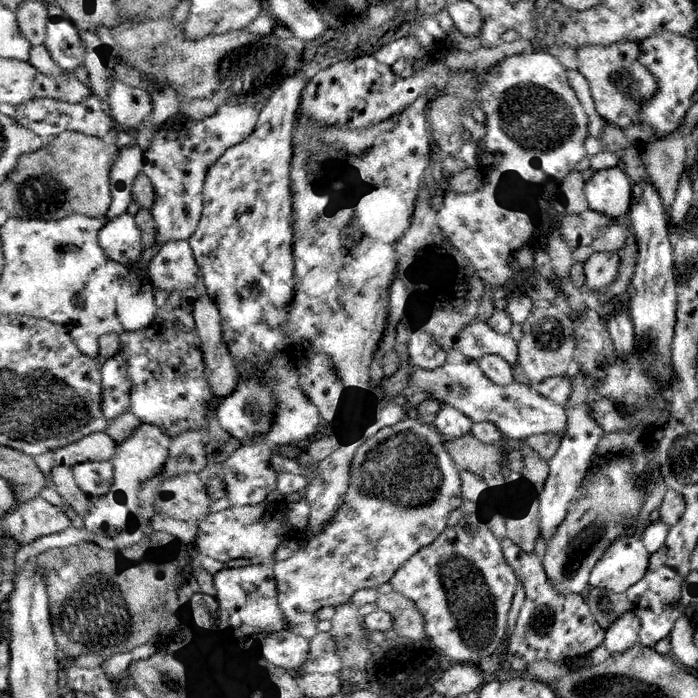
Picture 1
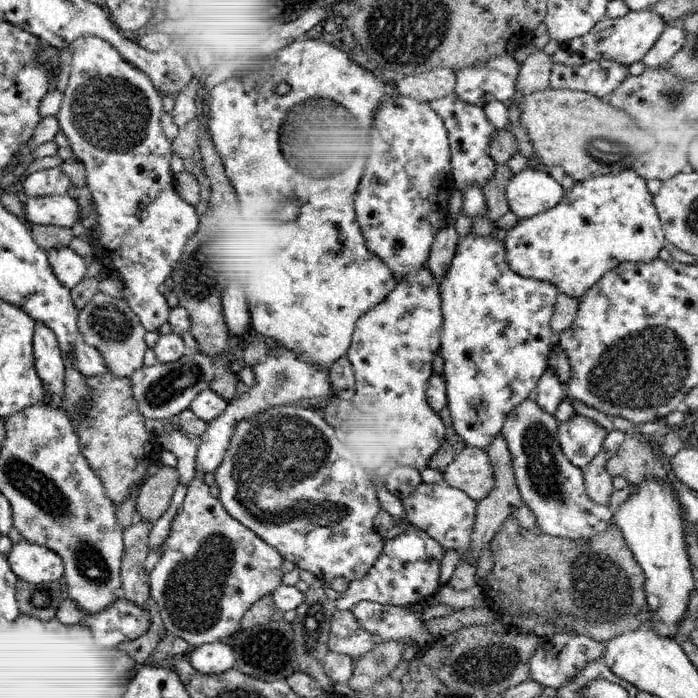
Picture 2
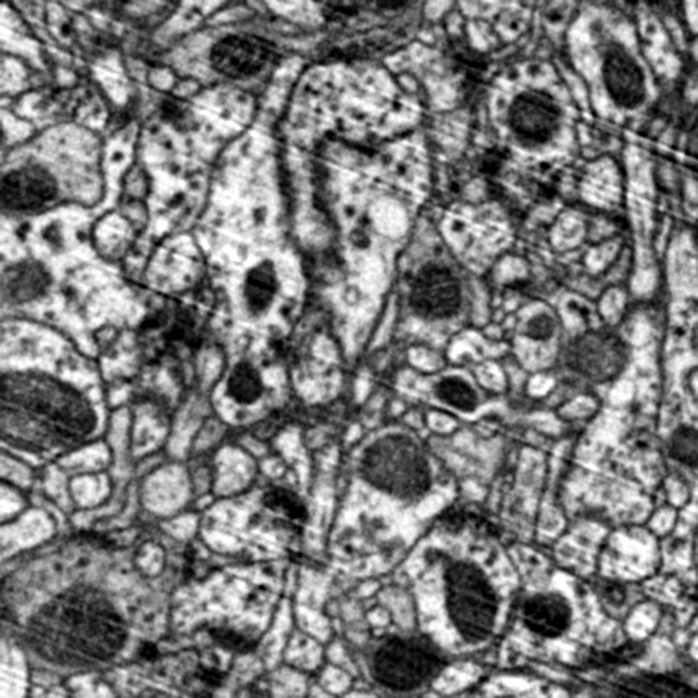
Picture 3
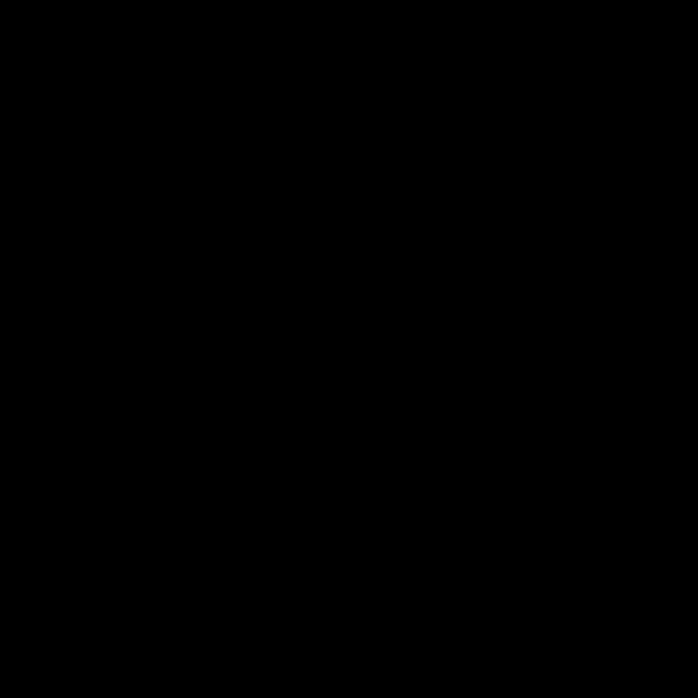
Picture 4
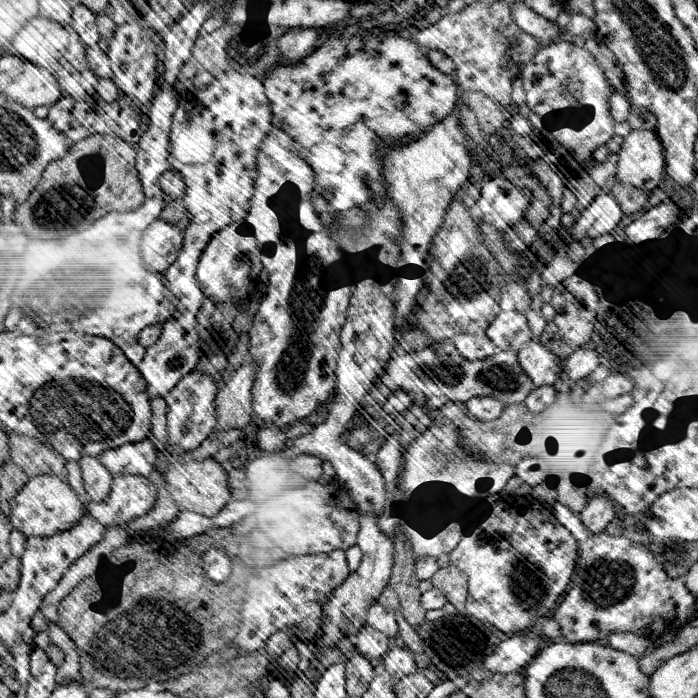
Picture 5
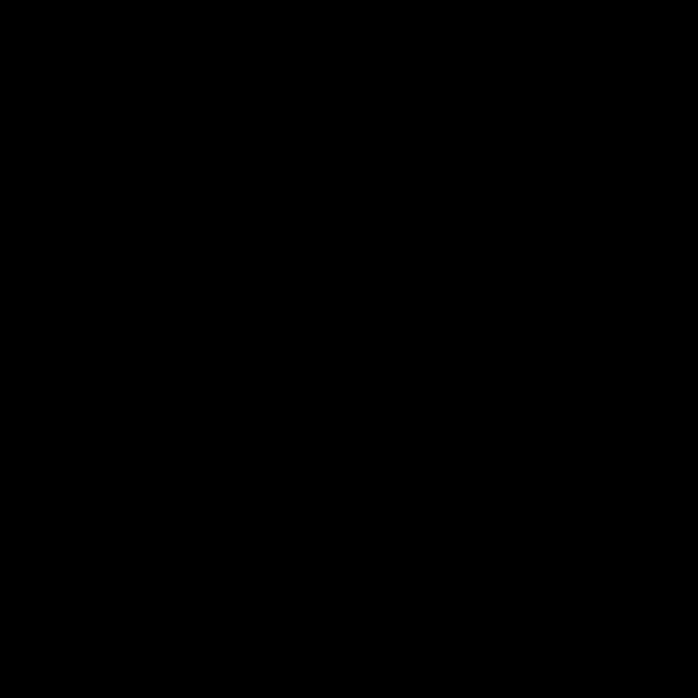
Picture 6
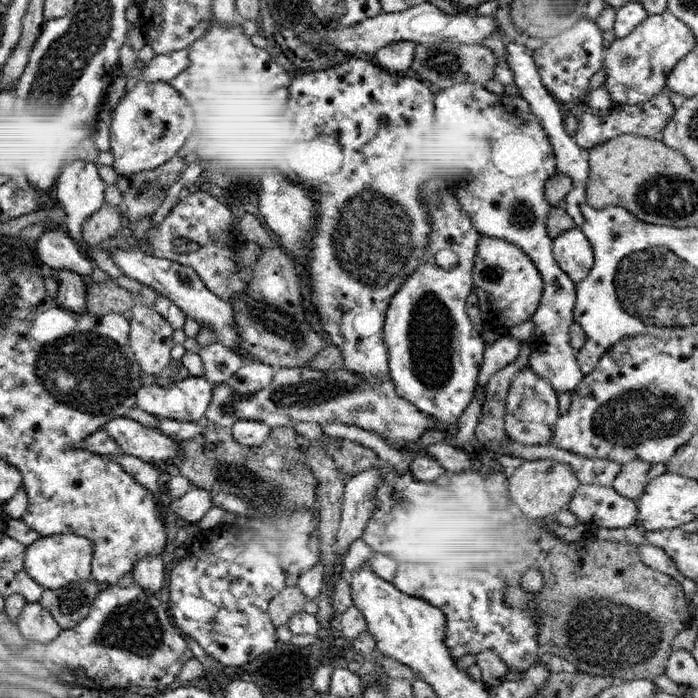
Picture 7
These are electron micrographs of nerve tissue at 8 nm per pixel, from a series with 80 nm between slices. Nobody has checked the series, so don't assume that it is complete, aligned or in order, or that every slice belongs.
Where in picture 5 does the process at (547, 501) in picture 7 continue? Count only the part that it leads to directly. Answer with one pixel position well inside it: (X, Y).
(198, 486)

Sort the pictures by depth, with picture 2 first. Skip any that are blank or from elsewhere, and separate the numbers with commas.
2, 1, 3, 5, 7

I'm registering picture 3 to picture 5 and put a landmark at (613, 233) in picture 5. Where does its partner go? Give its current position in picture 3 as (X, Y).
(573, 255)

